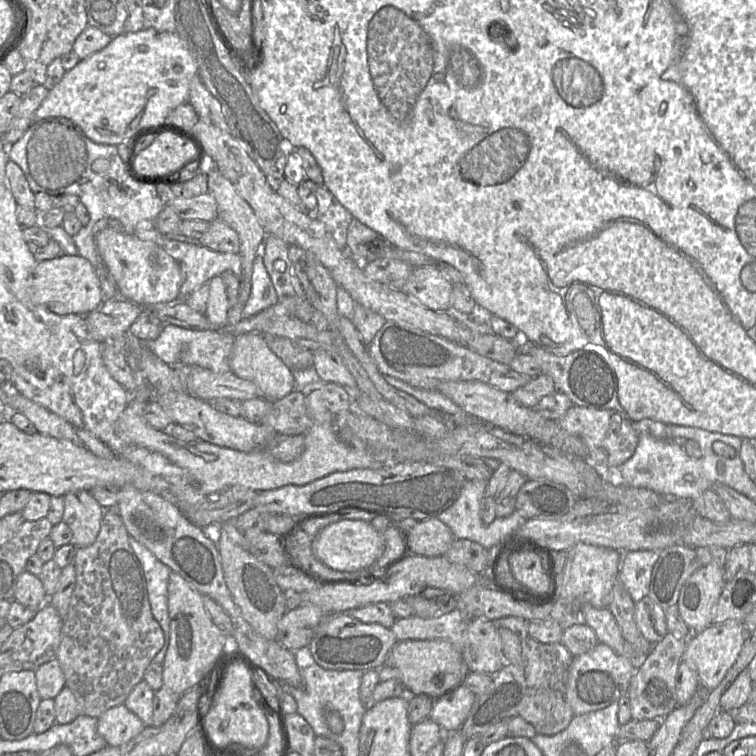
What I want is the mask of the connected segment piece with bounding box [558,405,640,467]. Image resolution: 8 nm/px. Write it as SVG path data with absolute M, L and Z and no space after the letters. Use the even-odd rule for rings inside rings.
M573 405L558 422L567 433L579 436L589 451L594 448L603 449L610 467L619 467L633 455L640 436L633 426L633 421L625 413L614 410L597 410Z

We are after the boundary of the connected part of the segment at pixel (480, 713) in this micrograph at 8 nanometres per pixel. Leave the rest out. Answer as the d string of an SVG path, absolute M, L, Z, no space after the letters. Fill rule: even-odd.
M527 637L522 659L516 664L505 664L491 674L492 688L475 695L469 715L459 728L465 739L515 716L529 722L538 734L552 735L565 730L575 717L566 700L566 681L573 657L562 643L541 643Z

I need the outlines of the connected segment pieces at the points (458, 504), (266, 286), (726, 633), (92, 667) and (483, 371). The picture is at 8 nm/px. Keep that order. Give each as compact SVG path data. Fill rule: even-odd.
M467 480L456 502L438 515L437 519L451 530L455 539L470 540L490 549L492 547L498 547L509 534L513 533L526 522L527 518L515 510L508 517L495 518L492 523L484 524L480 517L480 503L484 498L486 487L487 481Z
M259 254L253 261L251 293L242 311L242 318L252 317L277 302L278 296L264 265L263 257Z
M727 620L712 624L699 633L693 633L687 642L682 660L696 670L700 687L712 691L736 662L746 639L747 632L742 621Z
M107 509L95 542L77 549L73 559L76 585L61 629L56 653L66 687L74 694L81 715L99 718L110 708L124 704L129 693L164 644L163 630L154 618L142 565L129 543L129 533L117 509Z
M388 320L368 345L379 371L414 387L436 391L445 381L480 381L500 391L512 393L532 378L512 370L508 364L472 352L442 336L431 334L406 323Z

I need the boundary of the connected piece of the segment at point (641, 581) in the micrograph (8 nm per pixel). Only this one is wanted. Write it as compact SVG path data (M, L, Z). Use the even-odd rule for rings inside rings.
M637 550L622 552L618 578L634 603L649 593L652 569L662 550Z

